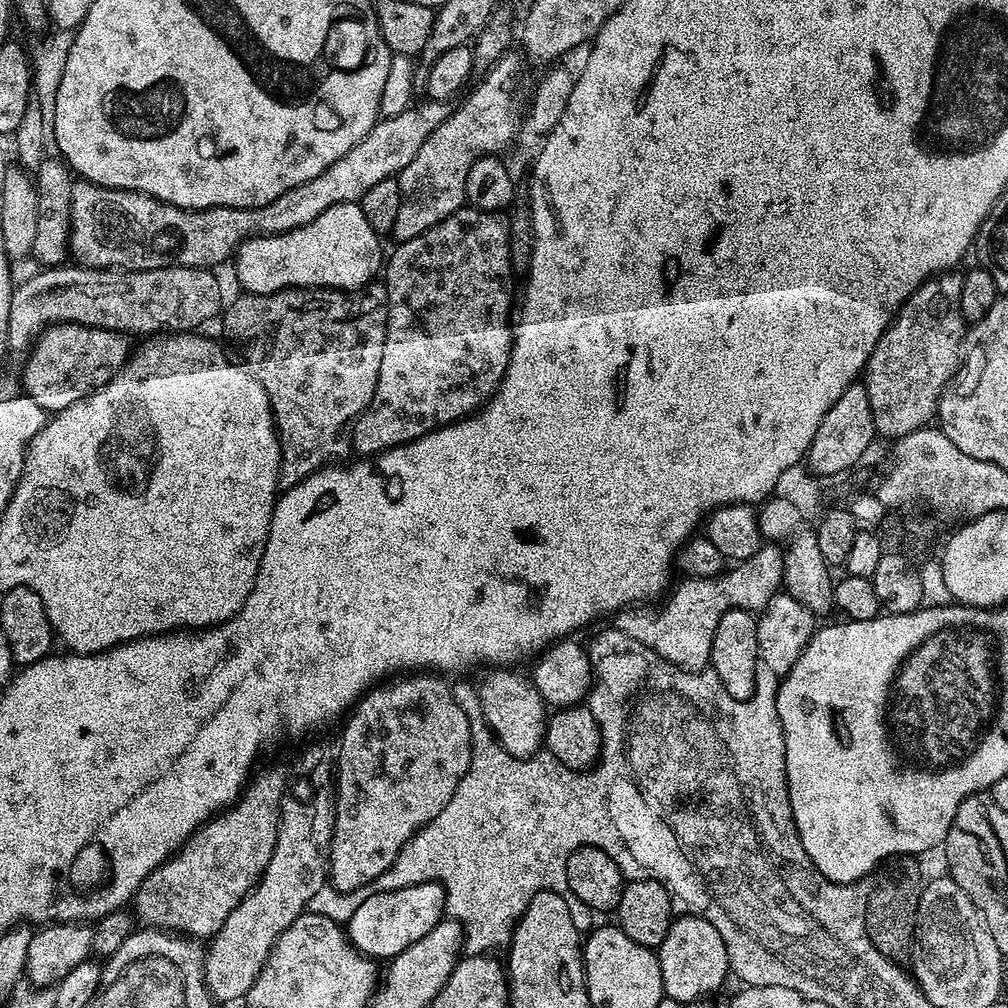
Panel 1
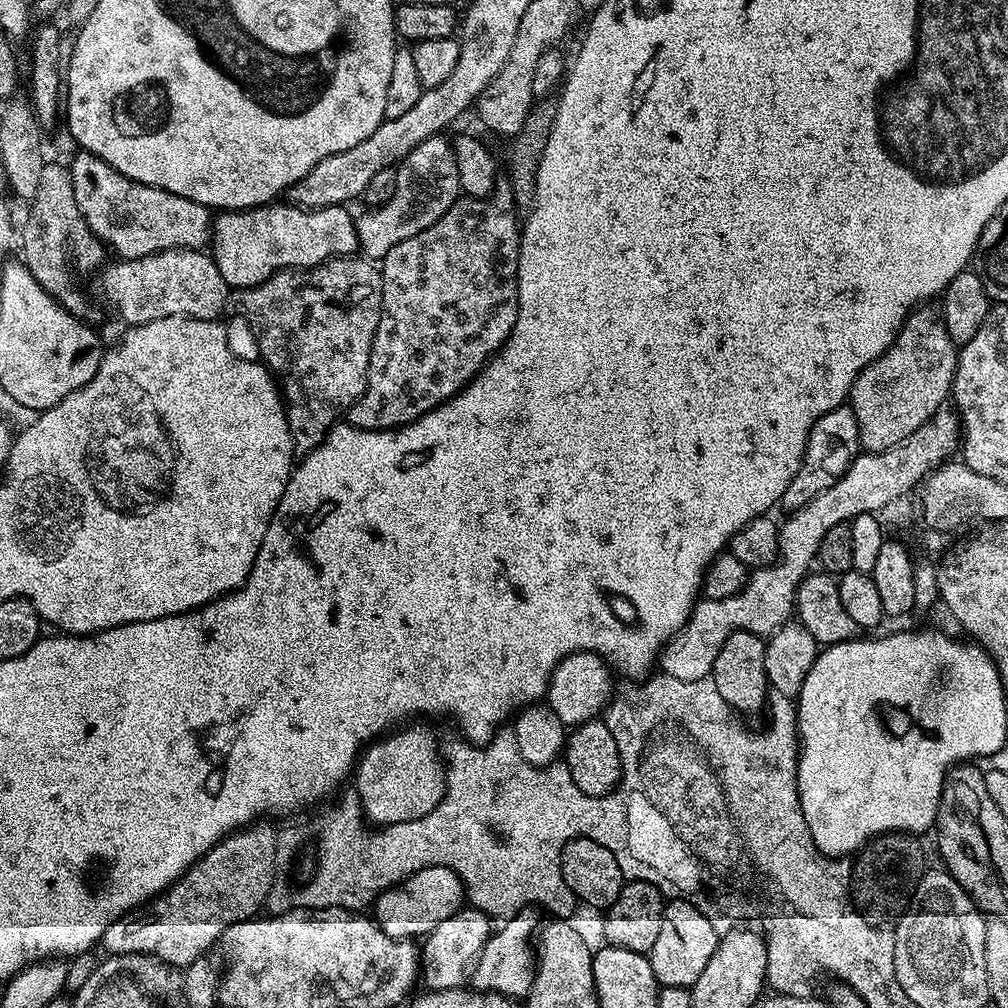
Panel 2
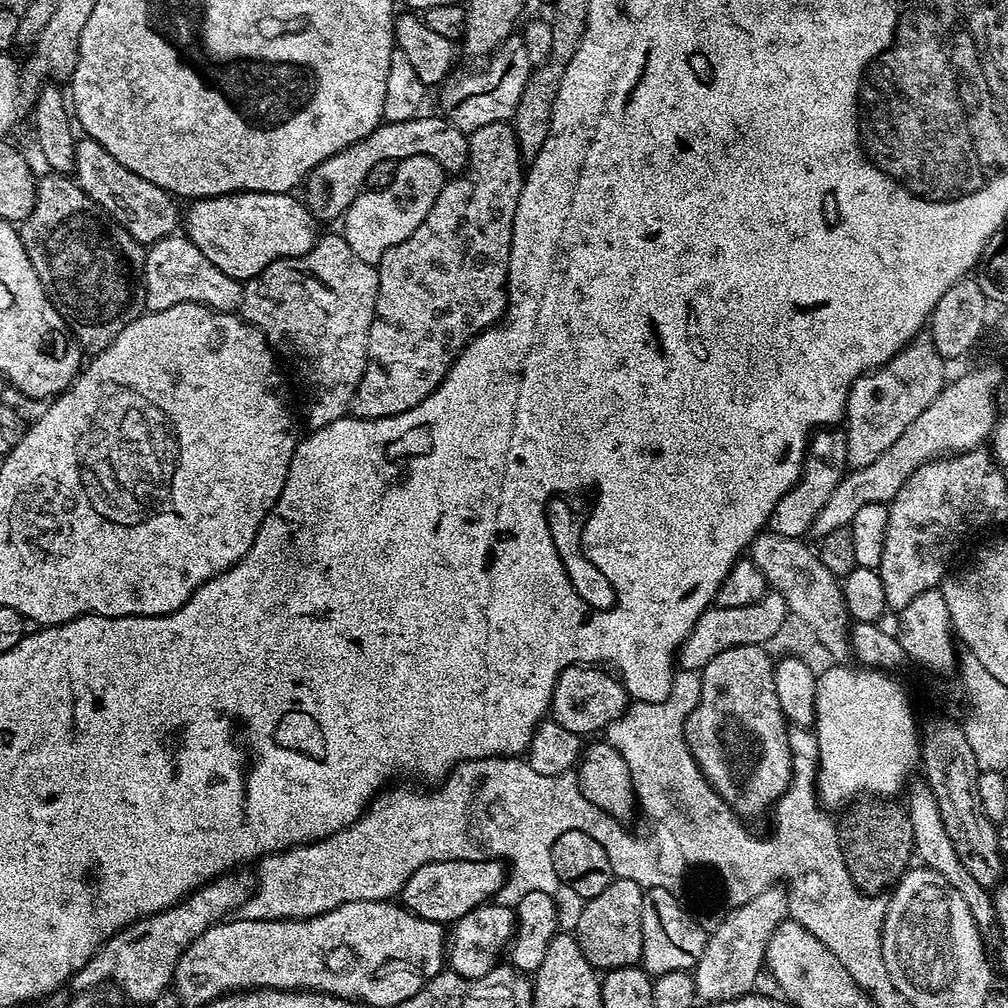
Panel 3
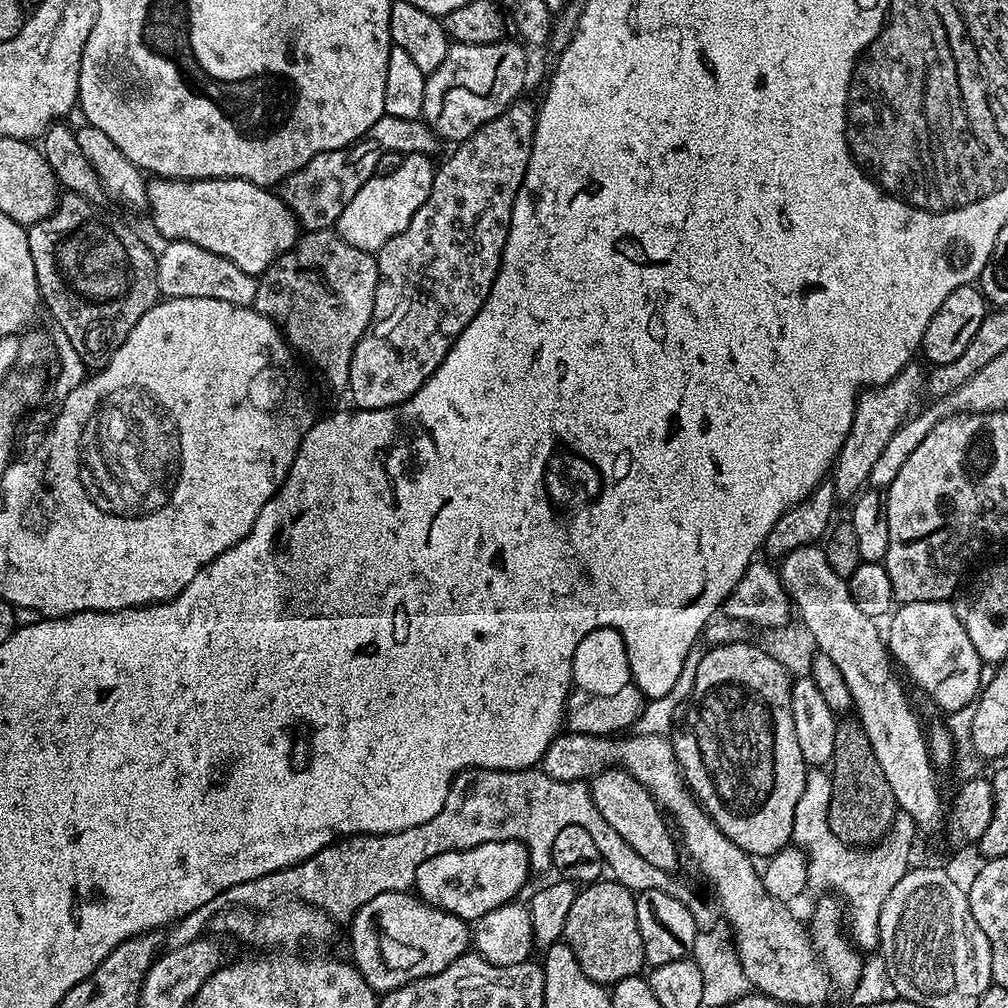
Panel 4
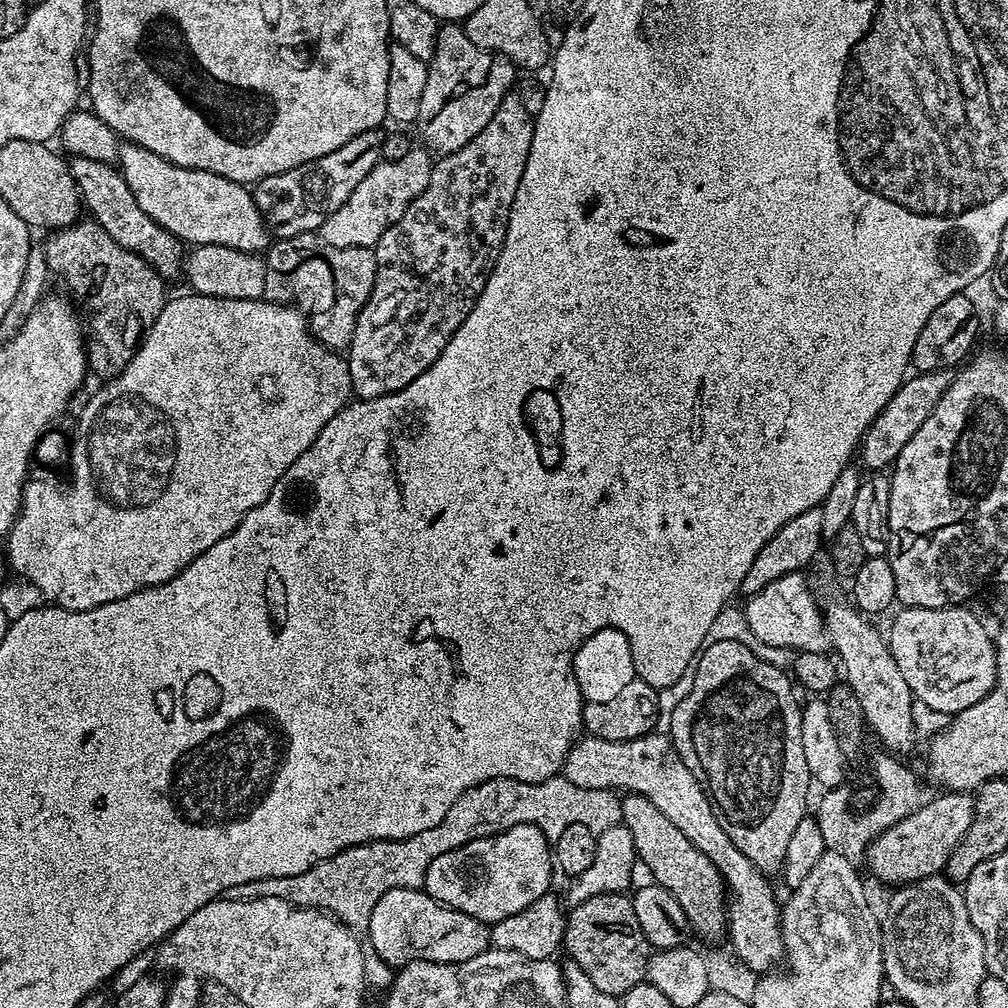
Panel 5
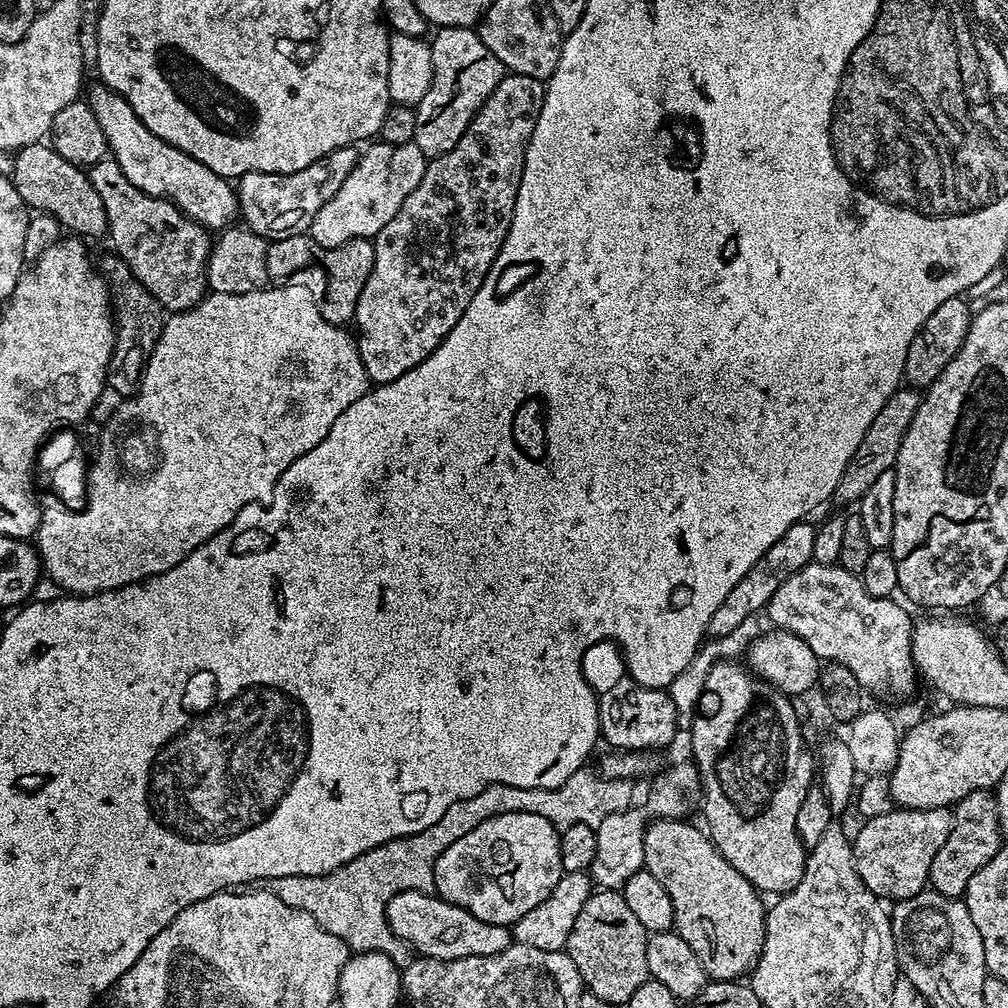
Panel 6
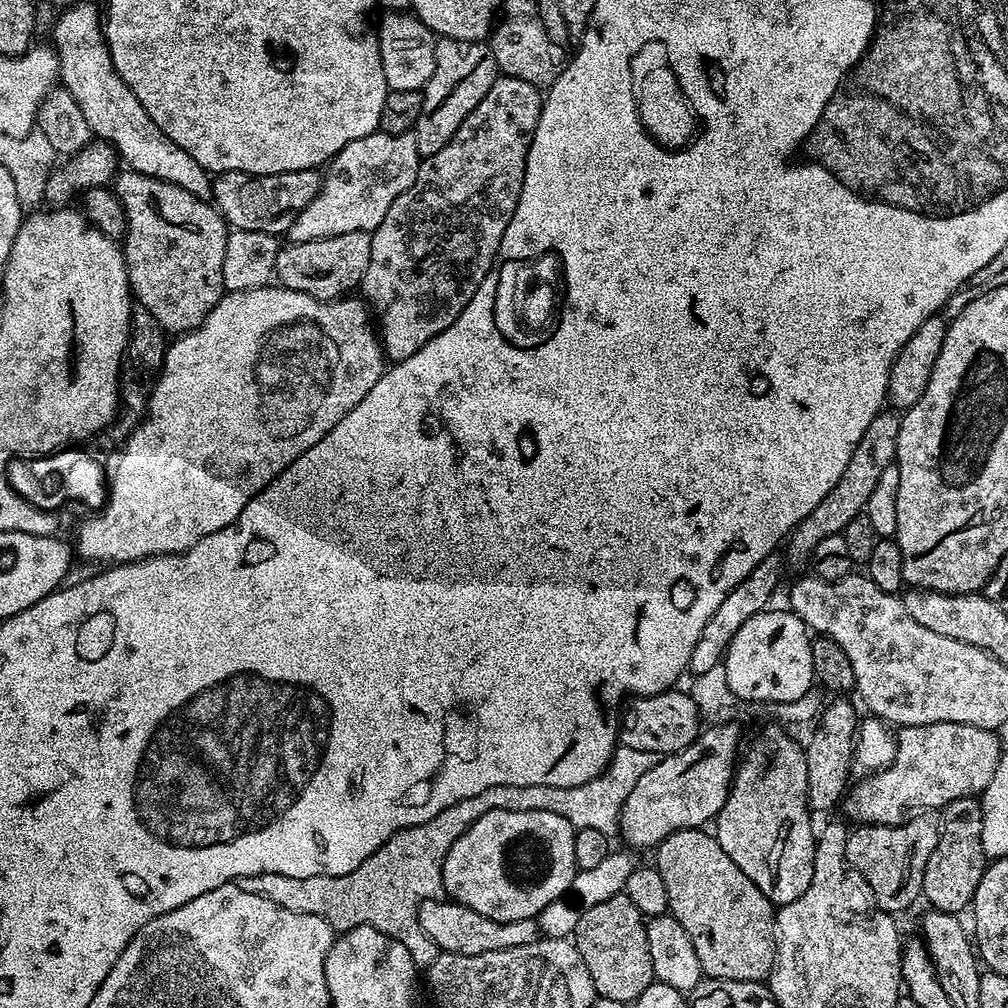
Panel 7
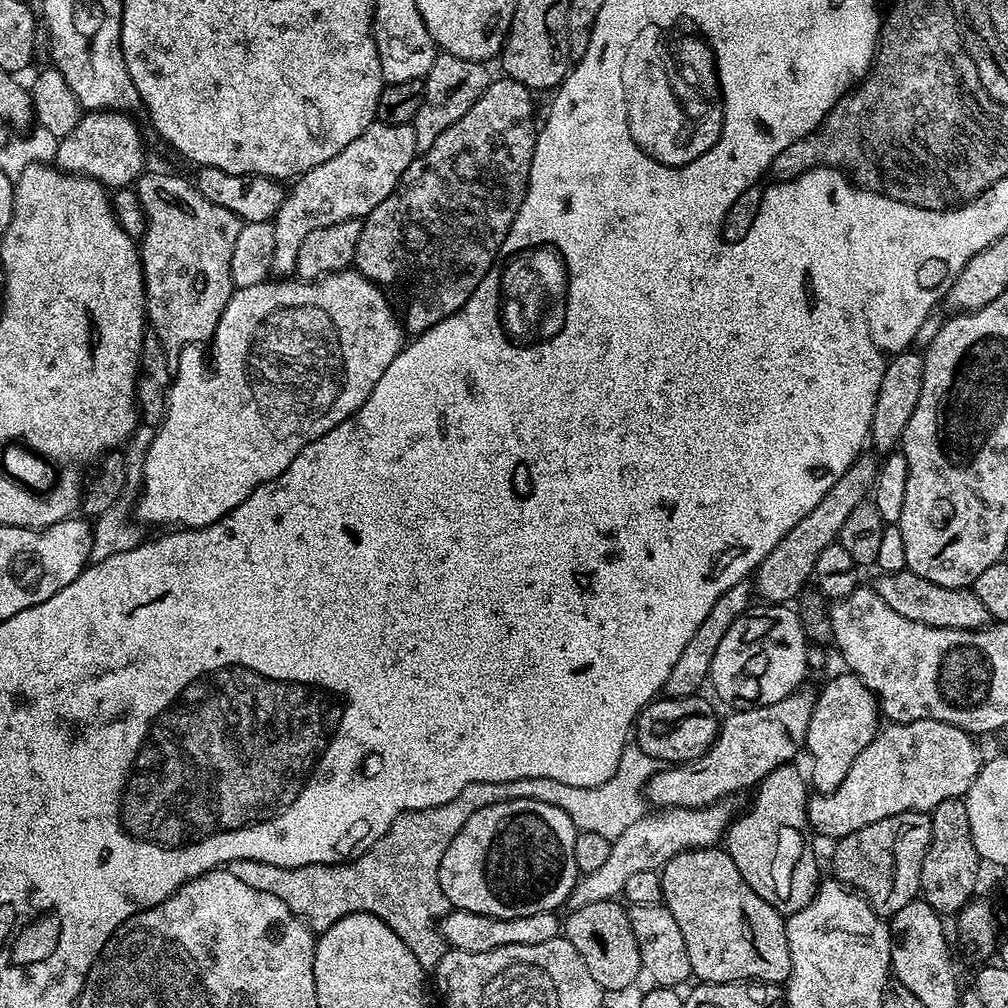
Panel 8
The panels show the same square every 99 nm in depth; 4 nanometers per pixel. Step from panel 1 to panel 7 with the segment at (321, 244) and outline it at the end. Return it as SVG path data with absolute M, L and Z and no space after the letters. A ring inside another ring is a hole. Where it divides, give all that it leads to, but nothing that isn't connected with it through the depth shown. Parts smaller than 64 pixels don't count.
M76 4L59 13L56 17L54 31L54 47L56 57L60 59L59 83L70 94L74 94L74 102L82 109L86 123L92 127L92 135L97 141L111 144L116 155L124 160L133 172L141 172L150 178L158 178L166 182L174 182L182 186L182 190L190 190L190 194L201 198L212 195L210 173L182 146L178 146L152 121L150 114L138 102L132 88L122 82L118 70L114 70L114 62L110 58L108 43L104 40L102 12L92 4Z

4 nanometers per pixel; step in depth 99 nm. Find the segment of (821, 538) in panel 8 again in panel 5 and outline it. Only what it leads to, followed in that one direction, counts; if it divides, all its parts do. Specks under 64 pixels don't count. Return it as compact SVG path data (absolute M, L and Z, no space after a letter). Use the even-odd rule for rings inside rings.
M939 368L933 372L916 372L909 375L898 386L894 398L886 402L886 406L874 418L874 422L864 431L864 439L858 448L858 460L865 464L868 470L884 470L895 461L898 454L902 454L902 446L918 434L918 426L930 418L930 410L938 406L942 394L950 386L954 372L950 368Z

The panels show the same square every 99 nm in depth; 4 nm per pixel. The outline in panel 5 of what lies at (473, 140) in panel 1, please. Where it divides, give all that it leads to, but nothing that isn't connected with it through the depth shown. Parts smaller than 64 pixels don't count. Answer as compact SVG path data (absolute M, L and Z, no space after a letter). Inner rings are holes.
M413 146L405 156L397 160L381 159L374 170L370 170L370 174L358 182L350 198L342 202L342 206L338 206L338 210L334 210L326 222L322 222L318 229L320 239L331 248L375 249L378 238L382 238L388 227L398 222L402 214L406 214L406 206L410 206L410 202L418 198L422 190L426 190L433 163L433 157L420 146Z

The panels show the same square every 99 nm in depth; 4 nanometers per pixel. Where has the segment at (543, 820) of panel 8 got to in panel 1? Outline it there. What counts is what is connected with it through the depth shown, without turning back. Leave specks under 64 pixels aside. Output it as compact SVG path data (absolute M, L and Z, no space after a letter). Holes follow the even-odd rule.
M422 882L414 886L402 886L398 890L385 892L369 891L361 899L352 917L346 921L348 941L364 956L370 956L377 962L387 962L402 954L418 938L430 934L446 916L446 897L444 887L438 882Z

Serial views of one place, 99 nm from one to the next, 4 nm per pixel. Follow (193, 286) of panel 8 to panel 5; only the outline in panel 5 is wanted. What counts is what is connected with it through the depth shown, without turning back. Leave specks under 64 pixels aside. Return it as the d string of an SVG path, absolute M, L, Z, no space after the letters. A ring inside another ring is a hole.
M73 156L68 160L68 169L76 189L80 191L87 215L99 223L118 245L141 256L165 281L172 282L175 276L181 275L186 259L185 245L177 236L170 234L170 230L158 226L158 222L154 222L154 218L134 202L134 194L130 194L119 167L94 158Z

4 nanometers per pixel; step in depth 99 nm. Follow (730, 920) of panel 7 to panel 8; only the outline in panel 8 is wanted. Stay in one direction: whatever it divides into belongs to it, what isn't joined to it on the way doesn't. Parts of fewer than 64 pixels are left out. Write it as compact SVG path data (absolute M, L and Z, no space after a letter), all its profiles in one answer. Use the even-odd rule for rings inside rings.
M713 846L710 848L691 848L682 854L678 854L674 858L670 858L670 862L666 862L660 872L660 881L662 882L662 901L664 907L670 910L670 914L674 914L674 922L678 922L678 930L682 930L682 942L686 942L686 954L690 954L690 966L692 967L692 976L697 981L705 984L734 984L737 982L759 982L761 984L783 985L788 979L790 970L792 969L792 959L788 953L788 939L786 938L785 917L774 906L770 906L770 902L766 902L762 898L758 898L758 894L754 894L754 890L750 890L750 886L746 886L746 878L742 878L742 874L738 874L738 866L734 866L734 858L730 858L730 854L723 847Z

